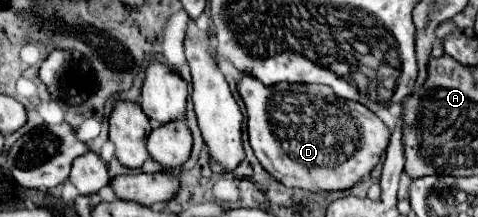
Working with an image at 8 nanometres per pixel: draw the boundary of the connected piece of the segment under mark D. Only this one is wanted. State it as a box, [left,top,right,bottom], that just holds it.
[238,75,390,191]

